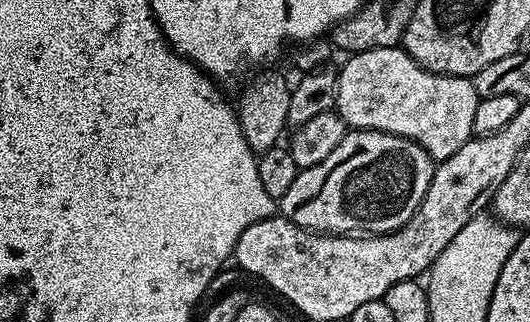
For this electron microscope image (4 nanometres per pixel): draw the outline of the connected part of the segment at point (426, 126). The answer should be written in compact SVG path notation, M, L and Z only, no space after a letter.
M381 47L373 51L350 54L343 66L338 66L337 99L334 112L351 129L376 129L415 141L438 163L449 159L474 134L473 117L477 112L479 96L470 77L450 77L444 73L431 73L421 67L402 47Z

